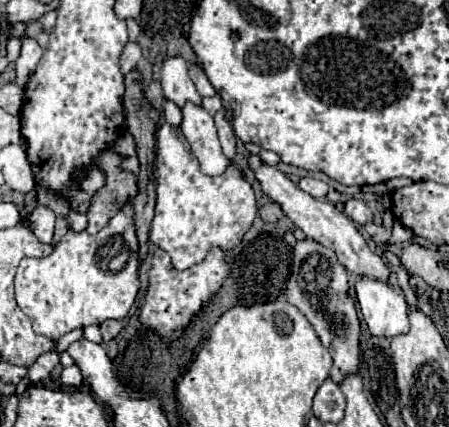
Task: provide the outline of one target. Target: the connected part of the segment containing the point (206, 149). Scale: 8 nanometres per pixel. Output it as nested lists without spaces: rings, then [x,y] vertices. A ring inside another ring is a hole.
[[[187,102],[181,108],[181,112],[183,112],[181,130],[191,146],[191,152],[201,164],[201,172],[207,176],[223,174],[231,160],[225,158],[221,150],[215,124],[213,124],[213,116],[193,102]]]

